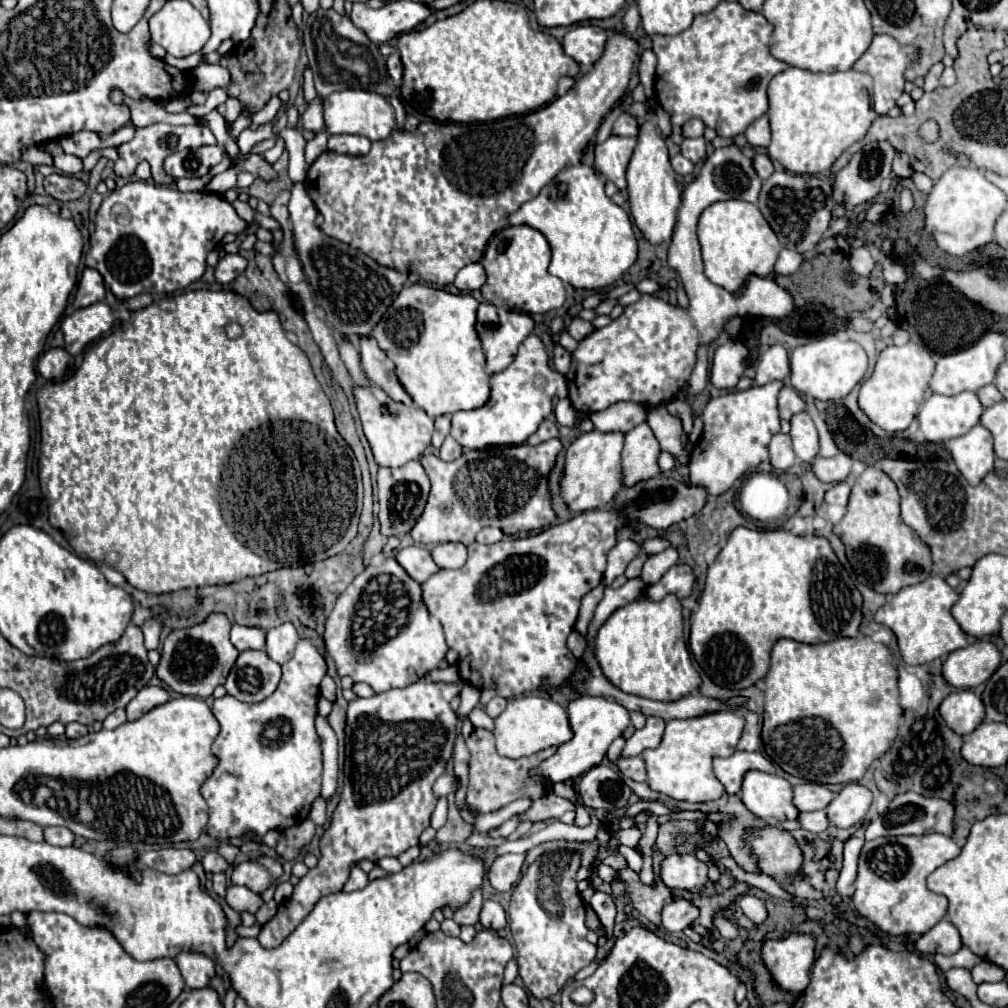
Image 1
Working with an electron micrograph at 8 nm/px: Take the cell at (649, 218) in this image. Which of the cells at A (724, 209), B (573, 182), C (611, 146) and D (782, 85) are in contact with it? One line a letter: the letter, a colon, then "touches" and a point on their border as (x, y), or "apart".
A: apart
B: touches (630, 215)
C: touches (627, 165)
D: apart

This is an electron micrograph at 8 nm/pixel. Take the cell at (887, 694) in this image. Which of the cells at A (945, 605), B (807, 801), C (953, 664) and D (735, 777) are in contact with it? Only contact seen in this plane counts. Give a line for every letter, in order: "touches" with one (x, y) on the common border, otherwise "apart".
A: touches (894, 635)
B: touches (815, 782)
C: apart
D: touches (767, 757)

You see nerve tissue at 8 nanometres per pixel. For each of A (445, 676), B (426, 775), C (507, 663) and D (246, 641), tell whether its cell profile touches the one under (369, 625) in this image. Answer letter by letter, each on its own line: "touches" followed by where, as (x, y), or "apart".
A: touches (429, 672)
B: touches (400, 687)
C: touches (434, 616)
D: apart

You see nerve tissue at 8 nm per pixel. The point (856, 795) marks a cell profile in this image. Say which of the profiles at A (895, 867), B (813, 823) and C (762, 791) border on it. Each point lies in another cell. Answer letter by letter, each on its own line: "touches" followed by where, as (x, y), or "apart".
A: apart
B: touches (826, 816)
C: apart

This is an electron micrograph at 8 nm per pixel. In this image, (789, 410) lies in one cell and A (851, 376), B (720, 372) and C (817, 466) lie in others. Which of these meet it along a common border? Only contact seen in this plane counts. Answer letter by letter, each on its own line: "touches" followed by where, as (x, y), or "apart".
A: touches (796, 390)
B: apart
C: apart

